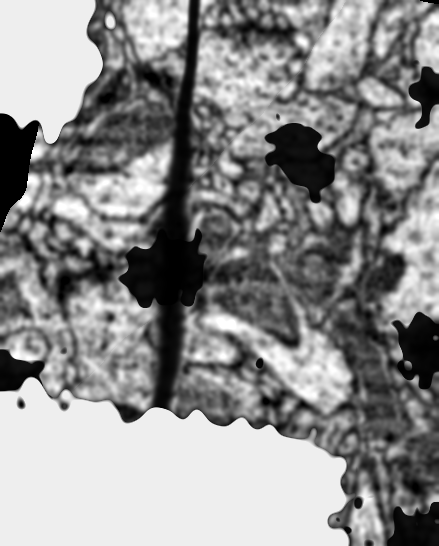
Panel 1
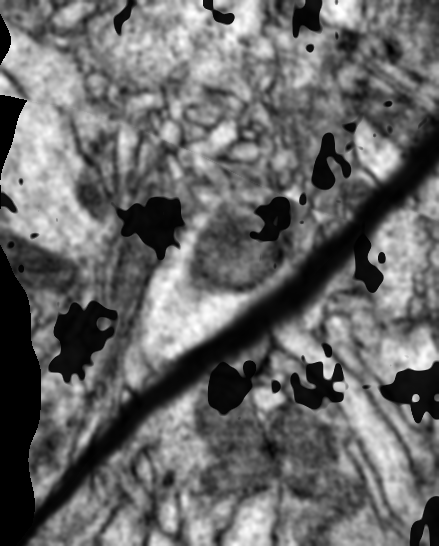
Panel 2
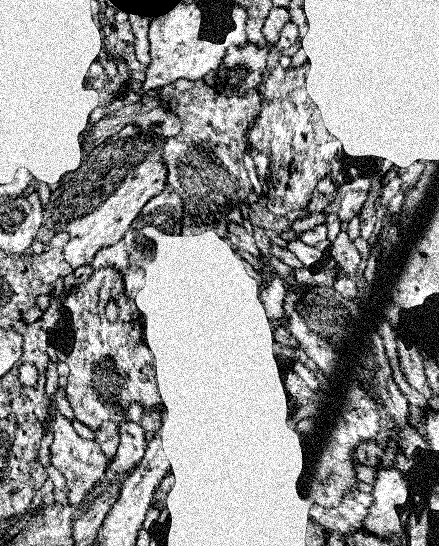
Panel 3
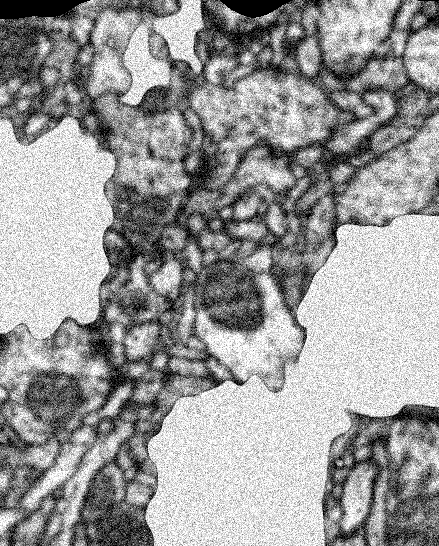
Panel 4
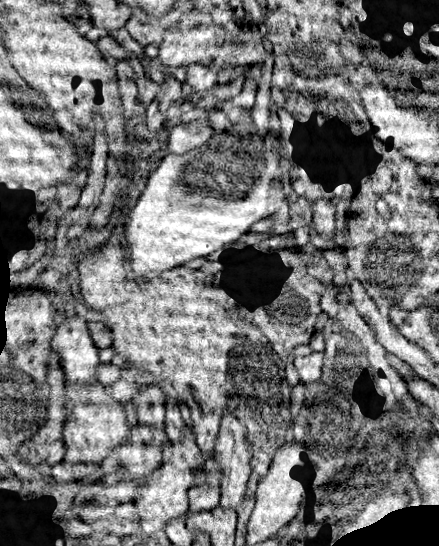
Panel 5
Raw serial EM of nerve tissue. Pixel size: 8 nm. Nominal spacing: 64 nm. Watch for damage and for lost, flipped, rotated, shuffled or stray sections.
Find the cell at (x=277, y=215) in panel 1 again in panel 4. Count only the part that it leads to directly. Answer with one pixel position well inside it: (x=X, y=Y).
(x=274, y=219)

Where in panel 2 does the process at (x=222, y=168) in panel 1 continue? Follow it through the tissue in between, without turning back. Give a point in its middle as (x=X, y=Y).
(x=204, y=117)

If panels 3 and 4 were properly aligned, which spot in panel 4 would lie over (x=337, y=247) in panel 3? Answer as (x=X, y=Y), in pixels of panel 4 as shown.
(x=265, y=221)

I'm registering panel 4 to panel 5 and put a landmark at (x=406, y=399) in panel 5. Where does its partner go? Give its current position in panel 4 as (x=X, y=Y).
(x=51, y=530)

